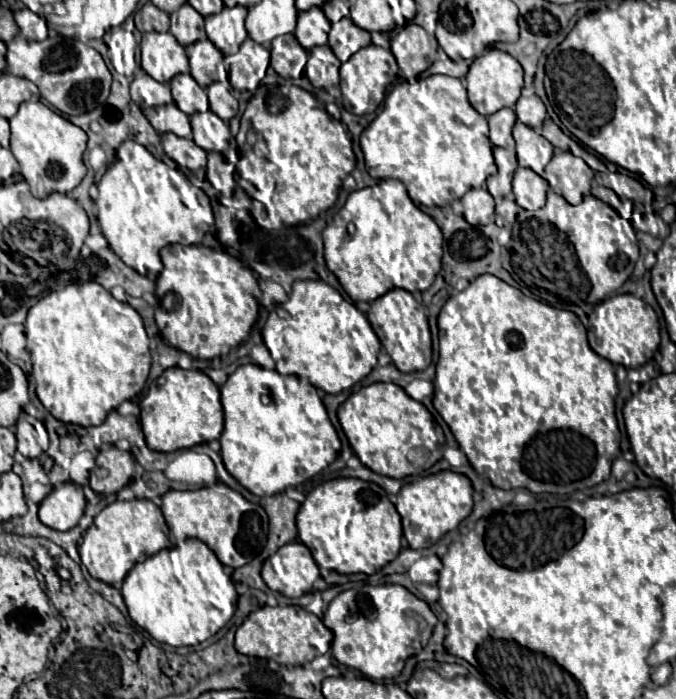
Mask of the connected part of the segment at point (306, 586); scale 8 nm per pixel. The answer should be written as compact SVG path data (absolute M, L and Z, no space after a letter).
M289 542L289 544L281 546L271 558L265 560L261 576L271 590L275 590L283 596L289 596L289 598L299 598L299 596L311 592L313 582L319 578L319 568L317 568L309 548L303 542Z

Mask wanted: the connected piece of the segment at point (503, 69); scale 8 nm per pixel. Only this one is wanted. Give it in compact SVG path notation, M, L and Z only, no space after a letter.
M491 48L491 50L487 50L487 54L475 58L475 62L471 64L471 68L467 72L469 102L483 116L495 114L501 108L513 108L521 96L521 88L523 88L521 64L511 54L495 50L495 48Z

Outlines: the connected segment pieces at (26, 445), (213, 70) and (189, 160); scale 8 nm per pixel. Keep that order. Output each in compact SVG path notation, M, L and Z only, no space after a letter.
M25 416L19 418L17 426L15 426L15 434L17 434L17 450L25 456L25 458L37 458L39 454L43 454L49 448L49 436L43 424L44 434L38 434L36 429L27 422Z
M199 40L189 46L185 46L189 64L191 64L191 76L207 88L211 82L225 82L228 74L224 67L224 55L209 42L209 40Z
M169 132L169 134L161 134L161 144L165 154L181 168L199 170L206 167L207 152L203 148L197 148L197 144L193 144L191 138L179 138Z

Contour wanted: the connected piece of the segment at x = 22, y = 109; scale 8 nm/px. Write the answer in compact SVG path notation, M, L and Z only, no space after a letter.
M29 100L19 106L19 112L9 120L11 124L11 152L15 154L21 175L37 198L47 198L53 192L67 194L81 184L87 174L83 152L87 148L87 134L59 116L39 100Z

